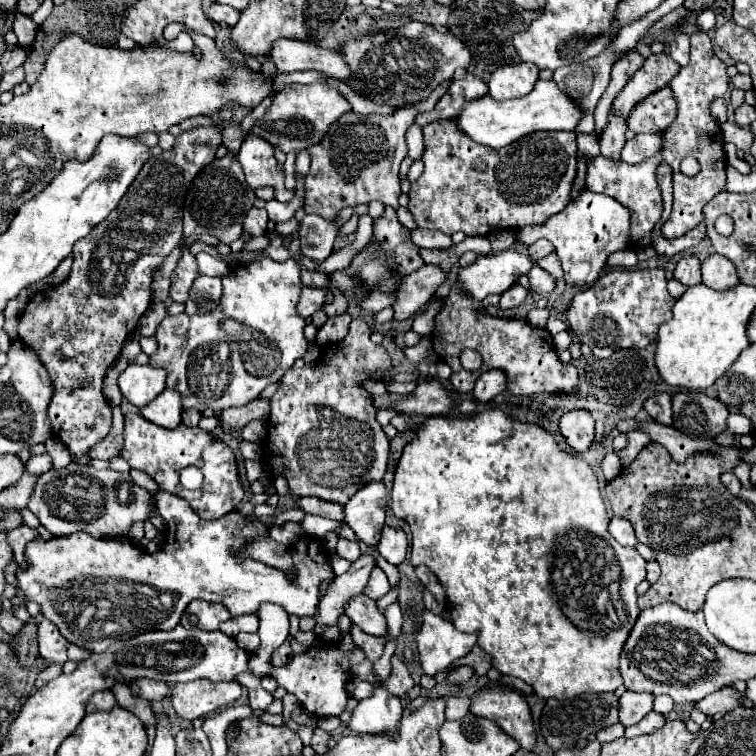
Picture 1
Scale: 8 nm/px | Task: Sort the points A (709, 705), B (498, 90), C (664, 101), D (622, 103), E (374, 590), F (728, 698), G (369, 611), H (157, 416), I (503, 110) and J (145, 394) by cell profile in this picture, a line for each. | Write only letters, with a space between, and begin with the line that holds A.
A F
B
C
D
E
G
H
I
J

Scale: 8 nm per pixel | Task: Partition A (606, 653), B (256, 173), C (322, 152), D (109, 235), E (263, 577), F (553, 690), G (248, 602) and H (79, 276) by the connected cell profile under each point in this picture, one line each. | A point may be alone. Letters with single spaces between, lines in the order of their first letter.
A F
B
C
D H
E G

